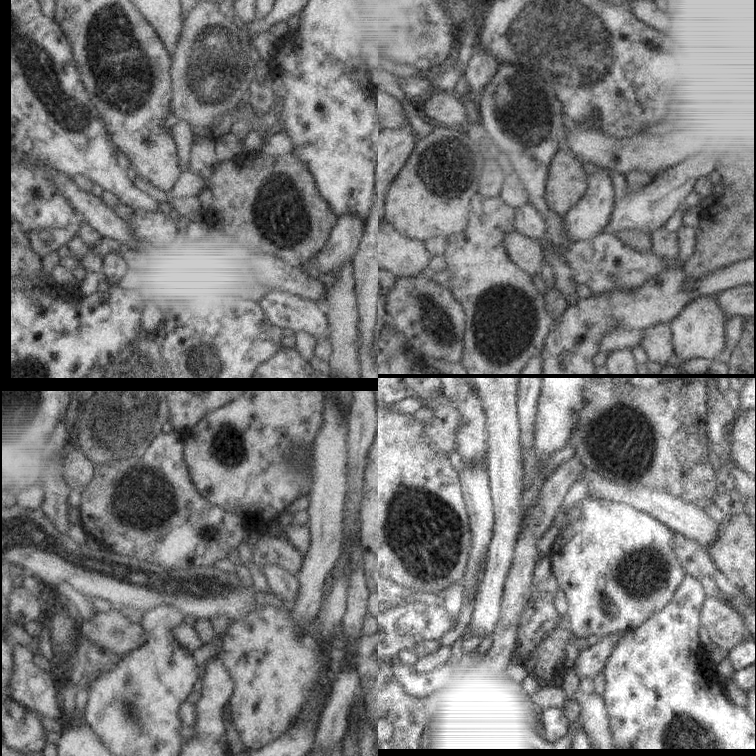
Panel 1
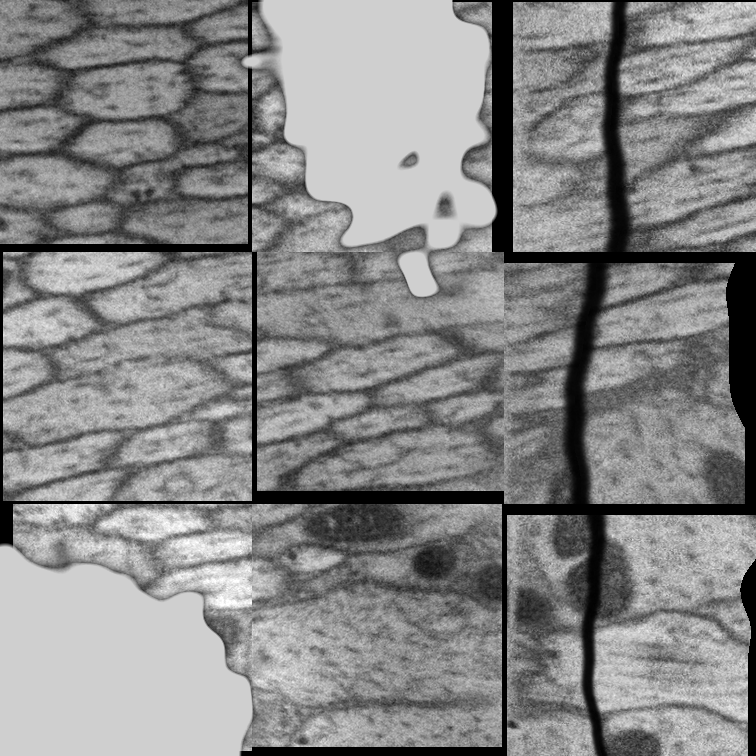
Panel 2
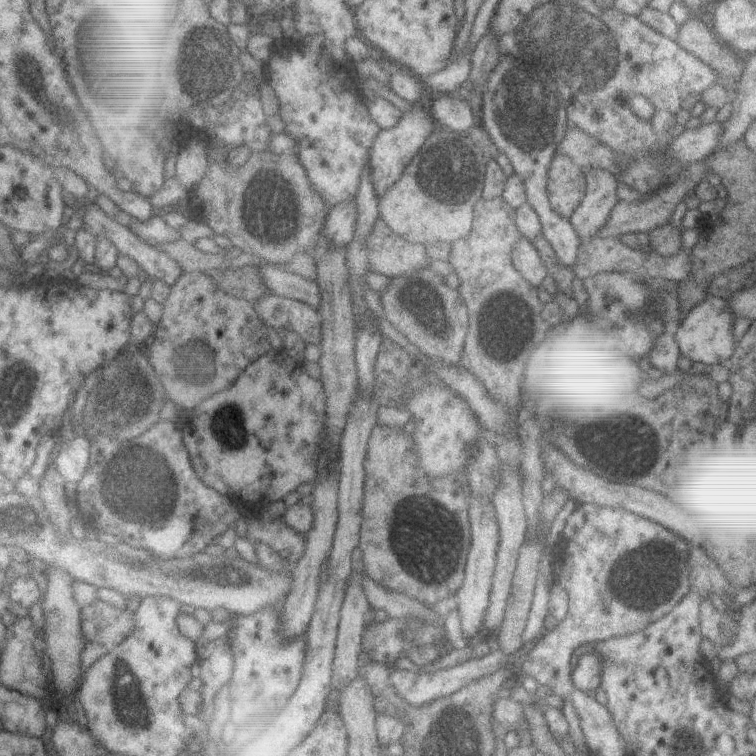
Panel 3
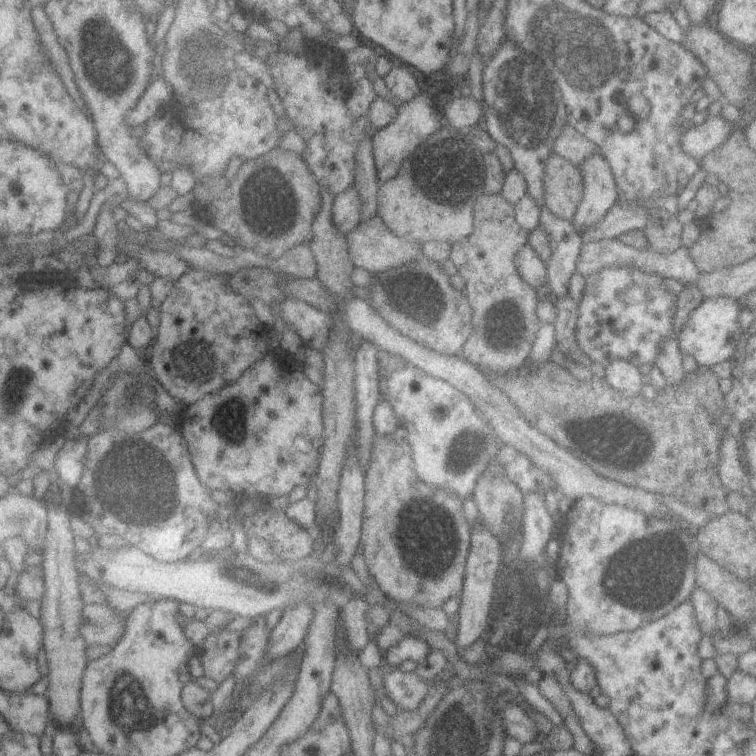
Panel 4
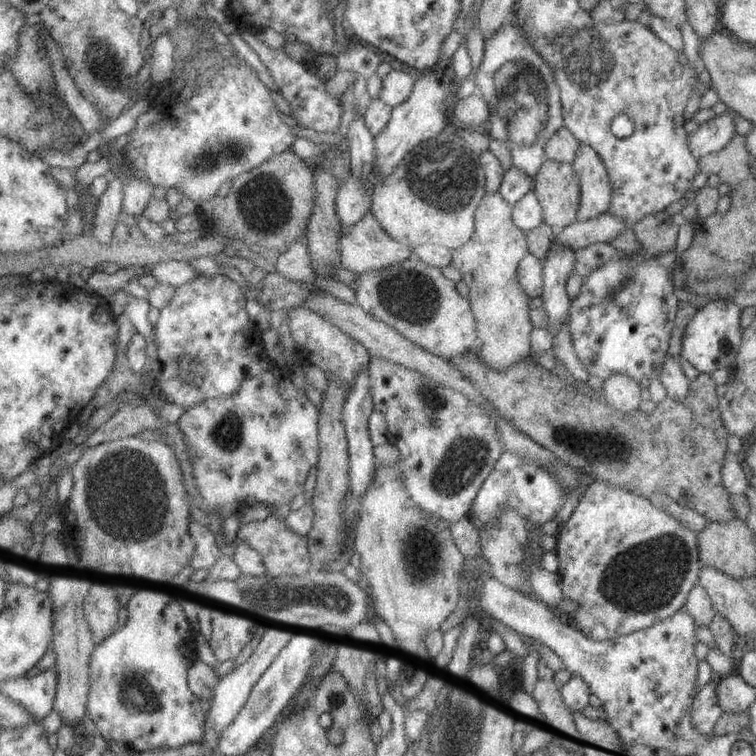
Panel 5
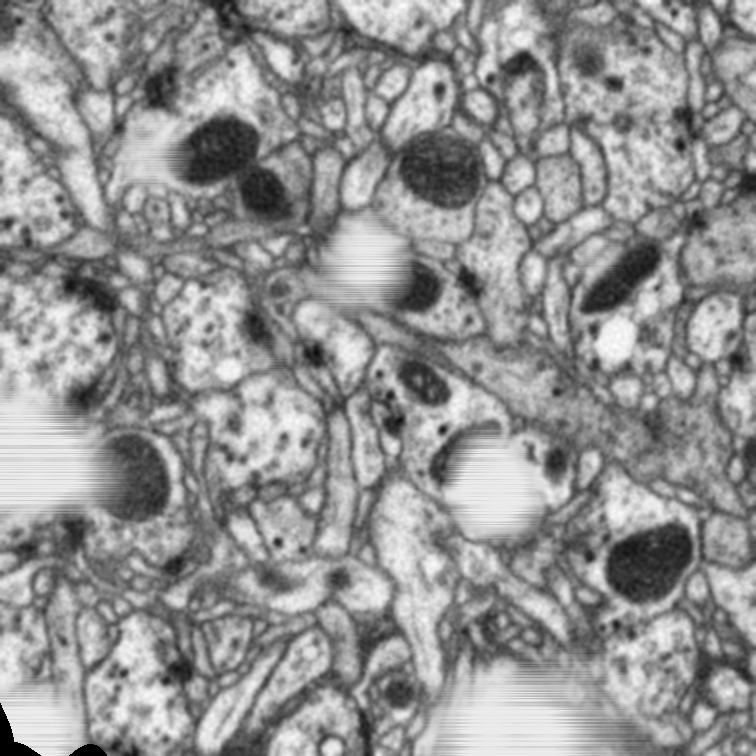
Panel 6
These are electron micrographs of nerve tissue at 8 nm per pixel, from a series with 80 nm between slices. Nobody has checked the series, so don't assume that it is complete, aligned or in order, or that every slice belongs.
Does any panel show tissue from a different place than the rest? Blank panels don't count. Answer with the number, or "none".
2

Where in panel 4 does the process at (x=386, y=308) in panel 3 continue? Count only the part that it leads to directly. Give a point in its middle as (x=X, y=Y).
(x=416, y=300)

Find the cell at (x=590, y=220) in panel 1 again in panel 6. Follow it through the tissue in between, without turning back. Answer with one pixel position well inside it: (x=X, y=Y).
(x=585, y=152)

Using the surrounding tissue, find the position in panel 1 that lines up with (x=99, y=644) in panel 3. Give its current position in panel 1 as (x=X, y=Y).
(x=101, y=656)

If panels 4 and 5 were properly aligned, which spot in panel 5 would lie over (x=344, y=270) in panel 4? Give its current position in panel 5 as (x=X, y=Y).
(x=342, y=276)

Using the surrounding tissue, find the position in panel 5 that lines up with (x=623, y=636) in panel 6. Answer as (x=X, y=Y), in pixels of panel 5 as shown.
(x=621, y=642)

